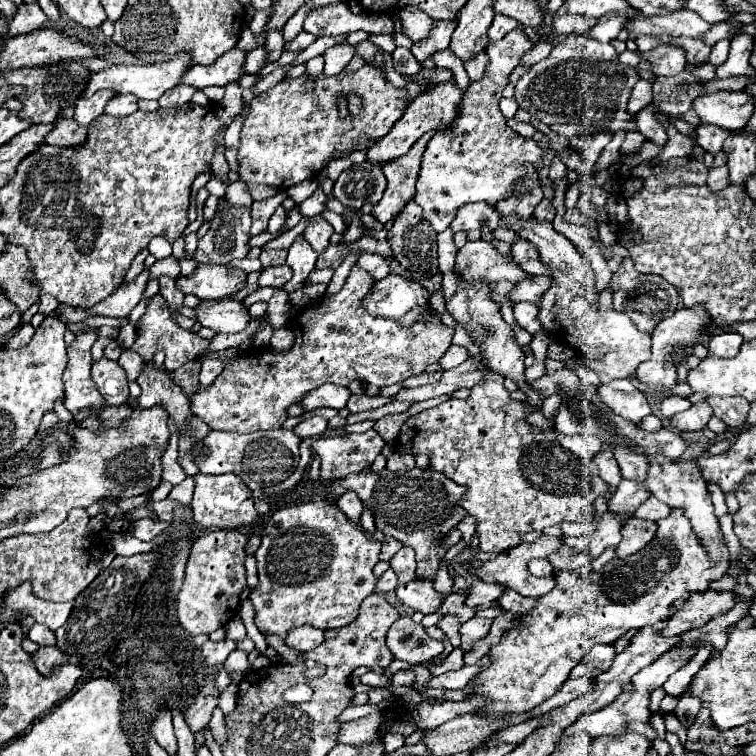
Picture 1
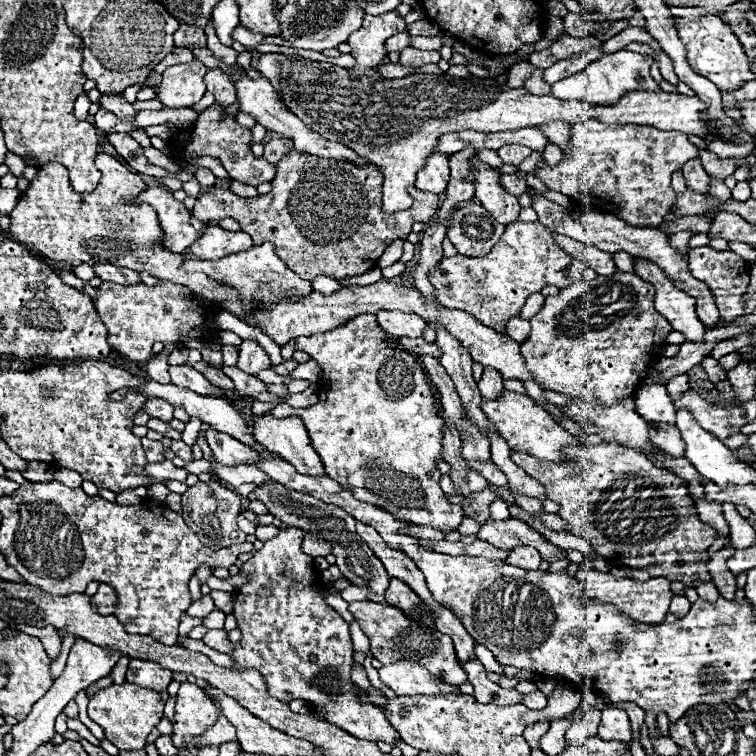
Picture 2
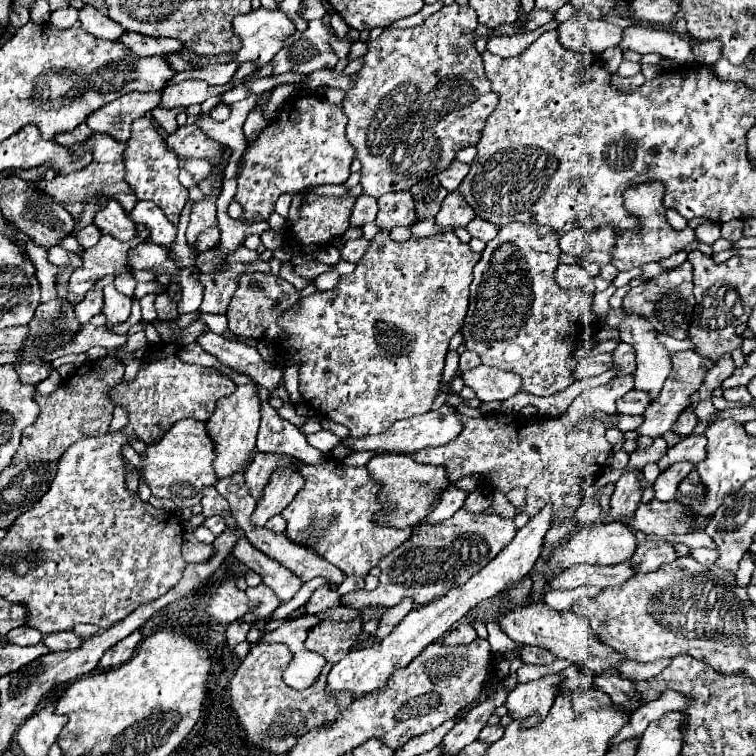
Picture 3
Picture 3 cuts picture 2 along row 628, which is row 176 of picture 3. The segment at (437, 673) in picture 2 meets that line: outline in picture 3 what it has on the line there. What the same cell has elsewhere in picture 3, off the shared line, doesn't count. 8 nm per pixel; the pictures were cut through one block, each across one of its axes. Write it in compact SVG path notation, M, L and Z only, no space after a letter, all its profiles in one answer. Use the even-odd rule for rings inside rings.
M450 4L450 6L442 6L442 10L434 12L430 18L426 18L420 26L414 28L386 28L376 40L368 42L368 52L362 56L364 58L364 66L358 72L358 78L354 80L354 88L346 94L344 98L344 114L348 116L348 128L346 128L346 136L350 140L350 144L356 148L356 158L362 162L362 188L368 196L372 198L380 198L382 194L388 192L406 192L410 190L410 186L418 184L424 178L436 176L444 170L450 168L450 164L456 158L456 152L460 152L466 146L476 146L478 138L486 126L486 118L494 112L494 106L498 104L498 96L492 92L490 82L484 78L484 66L482 66L482 58L474 46L476 42L476 28L478 28L478 18L474 14L474 10L470 6L460 6L460 4Z

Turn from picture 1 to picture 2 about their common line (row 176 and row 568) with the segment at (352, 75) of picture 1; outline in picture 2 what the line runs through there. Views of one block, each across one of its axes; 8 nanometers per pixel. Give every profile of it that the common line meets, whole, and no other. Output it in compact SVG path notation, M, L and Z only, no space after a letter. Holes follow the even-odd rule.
M288 528L280 530L274 538L266 540L264 546L240 568L242 574L248 576L248 582L238 588L236 602L234 602L234 616L238 620L238 630L242 632L242 640L234 644L234 654L230 658L234 660L236 670L242 668L254 668L262 672L266 680L268 694L274 694L280 702L292 702L292 700L306 700L318 704L324 718L346 730L348 734L354 734L356 738L366 738L372 742L386 742L396 746L400 742L398 732L390 726L390 722L384 718L382 710L370 702L358 702L358 696L352 692L354 682L350 680L352 670L352 640L348 634L348 624L334 612L324 600L320 590L324 584L320 582L320 572L314 568L312 556L304 554L300 550L302 544L302 530Z

